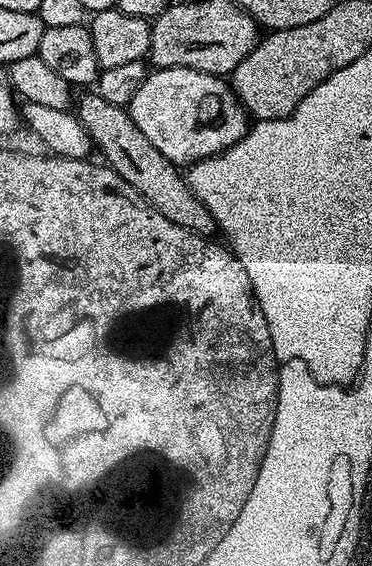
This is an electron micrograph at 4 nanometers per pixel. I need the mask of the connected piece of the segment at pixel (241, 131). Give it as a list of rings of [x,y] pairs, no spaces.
[[[187,67],[154,68],[127,108],[135,127],[178,167],[188,167],[227,151],[251,128],[249,114],[224,76]]]

